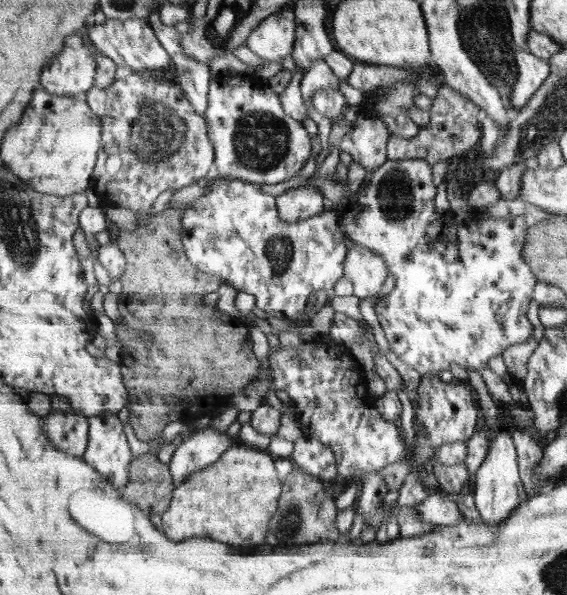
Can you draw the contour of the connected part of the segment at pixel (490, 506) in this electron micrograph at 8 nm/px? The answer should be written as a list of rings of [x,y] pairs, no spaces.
[[[502,429],[501,431],[496,431],[490,437],[487,459],[481,465],[478,473],[472,477],[472,490],[474,492],[474,503],[481,519],[487,523],[494,523],[494,525],[509,520],[513,512],[523,502],[529,500],[523,480],[519,477],[517,449],[515,449],[513,437],[508,431]]]

